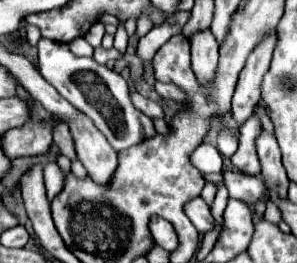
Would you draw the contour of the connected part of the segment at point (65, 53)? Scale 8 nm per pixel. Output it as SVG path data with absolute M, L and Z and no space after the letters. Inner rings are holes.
M40 39L38 51L40 51L38 61L40 75L78 111L88 115L116 151L128 149L156 133L150 117L146 117L132 105L128 95L128 83L122 75L114 73L106 65L98 65L92 57L74 57L66 43Z

